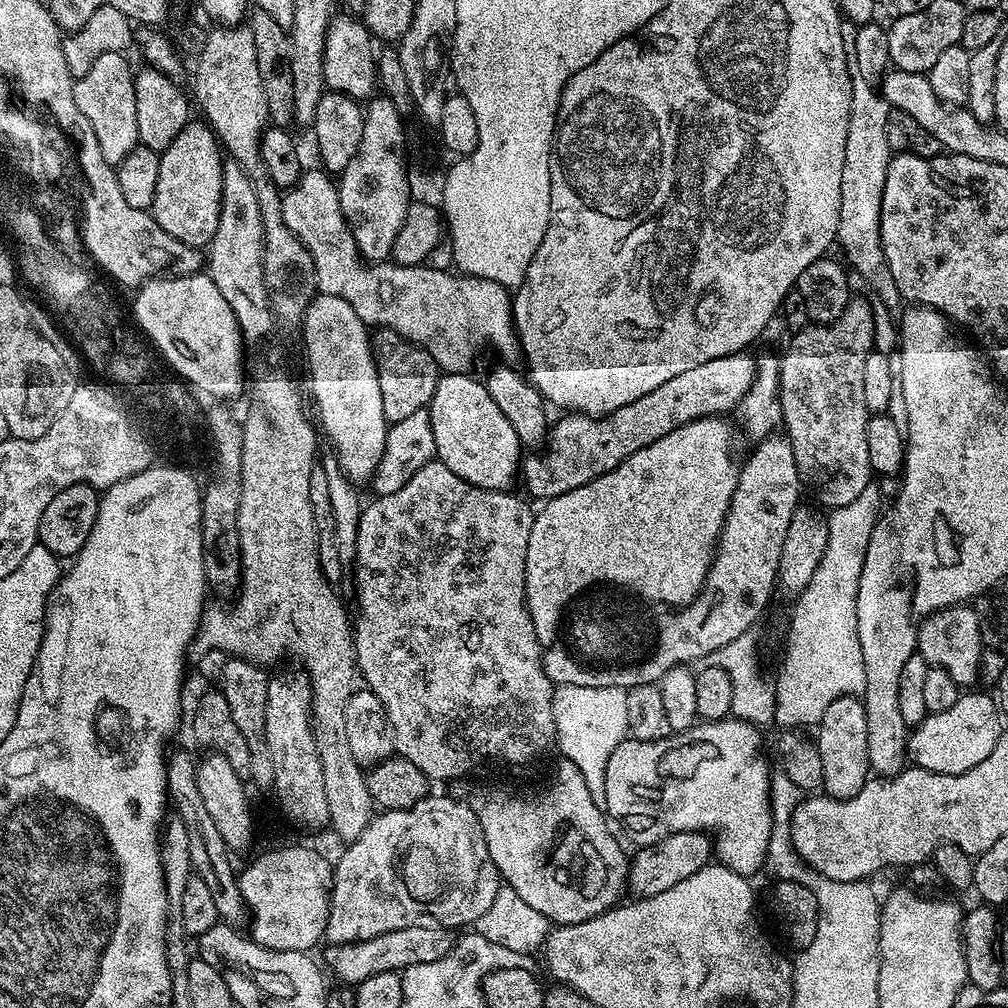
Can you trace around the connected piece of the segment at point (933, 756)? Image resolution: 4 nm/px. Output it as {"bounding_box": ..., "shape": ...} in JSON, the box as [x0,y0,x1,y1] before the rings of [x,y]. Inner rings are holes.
{"bounding_box":[908,690,1002,774],"shape":[[[976,690],[965,691],[958,698],[958,702],[954,702],[954,706],[950,706],[950,710],[933,712],[925,716],[921,724],[915,725],[911,729],[908,737],[908,754],[915,767],[925,768],[934,774],[966,774],[966,770],[974,770],[974,766],[978,766],[978,762],[990,758],[990,750],[994,750],[1002,731],[1002,725],[1000,725],[1002,713],[993,697],[991,700],[984,692],[972,691]]]}

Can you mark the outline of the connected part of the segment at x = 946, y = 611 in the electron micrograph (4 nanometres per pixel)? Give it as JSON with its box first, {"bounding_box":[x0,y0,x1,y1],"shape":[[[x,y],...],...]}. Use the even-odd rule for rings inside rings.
{"bounding_box":[916,607,986,686],"shape":[[[975,607],[944,608],[926,617],[920,624],[916,647],[929,666],[946,670],[956,684],[972,686],[975,685],[972,683],[980,680],[980,659],[986,649],[980,629],[980,615],[976,613]]]}

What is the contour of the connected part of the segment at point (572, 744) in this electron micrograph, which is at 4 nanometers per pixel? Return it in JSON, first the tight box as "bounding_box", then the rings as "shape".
{"bounding_box":[552,686,628,780],"shape":[[[559,686],[552,693],[555,747],[560,747],[560,756],[568,760],[586,780],[606,778],[606,762],[610,754],[628,736],[626,722],[626,691],[610,686]]]}

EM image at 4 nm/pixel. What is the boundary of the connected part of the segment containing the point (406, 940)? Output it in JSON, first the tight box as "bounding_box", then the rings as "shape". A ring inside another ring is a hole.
{"bounding_box":[328,926,458,986],"shape":[[[406,926],[402,930],[390,930],[369,940],[356,940],[352,944],[337,944],[329,947],[328,964],[337,976],[337,981],[348,986],[360,984],[366,978],[383,972],[400,972],[422,962],[438,962],[450,954],[458,943],[458,936],[451,928],[427,928]]]}

